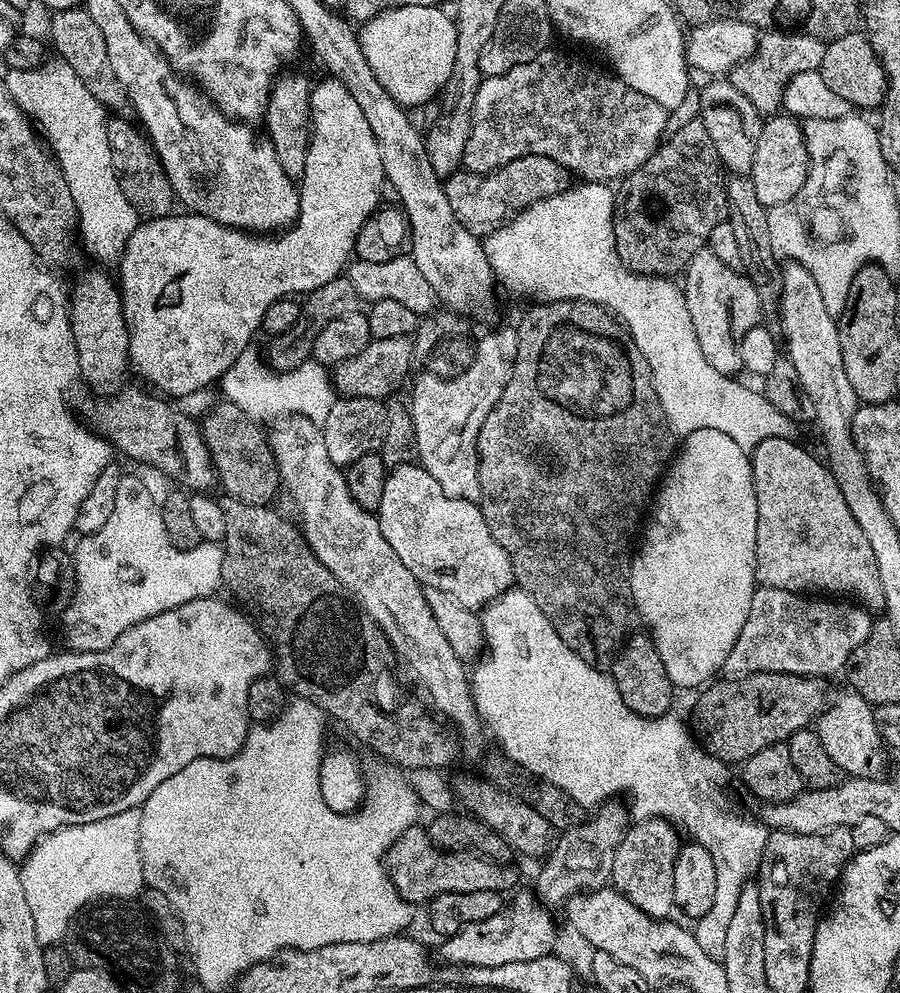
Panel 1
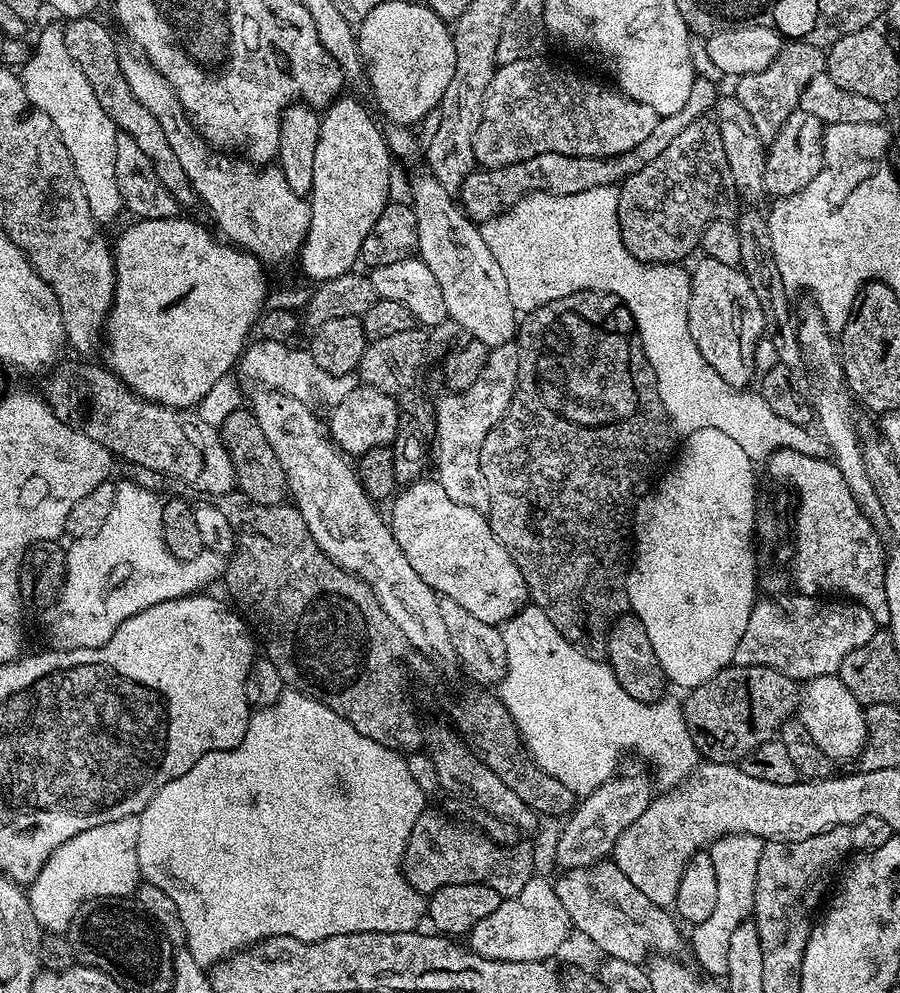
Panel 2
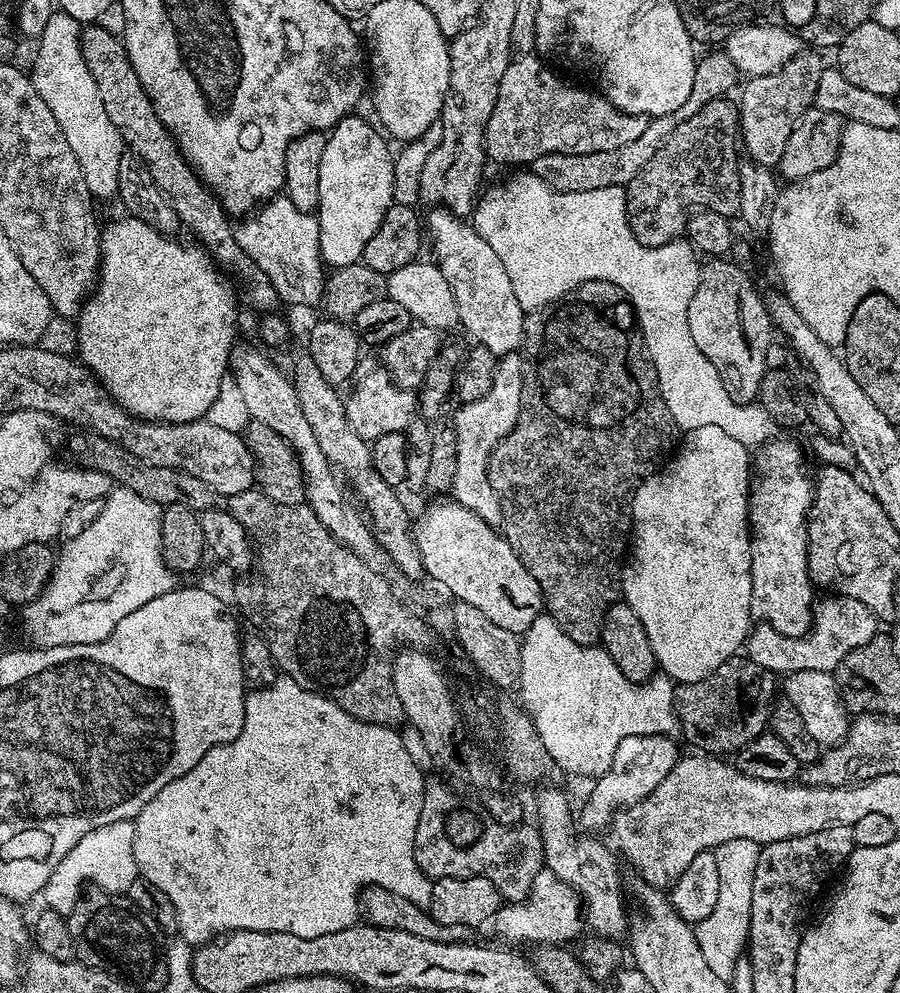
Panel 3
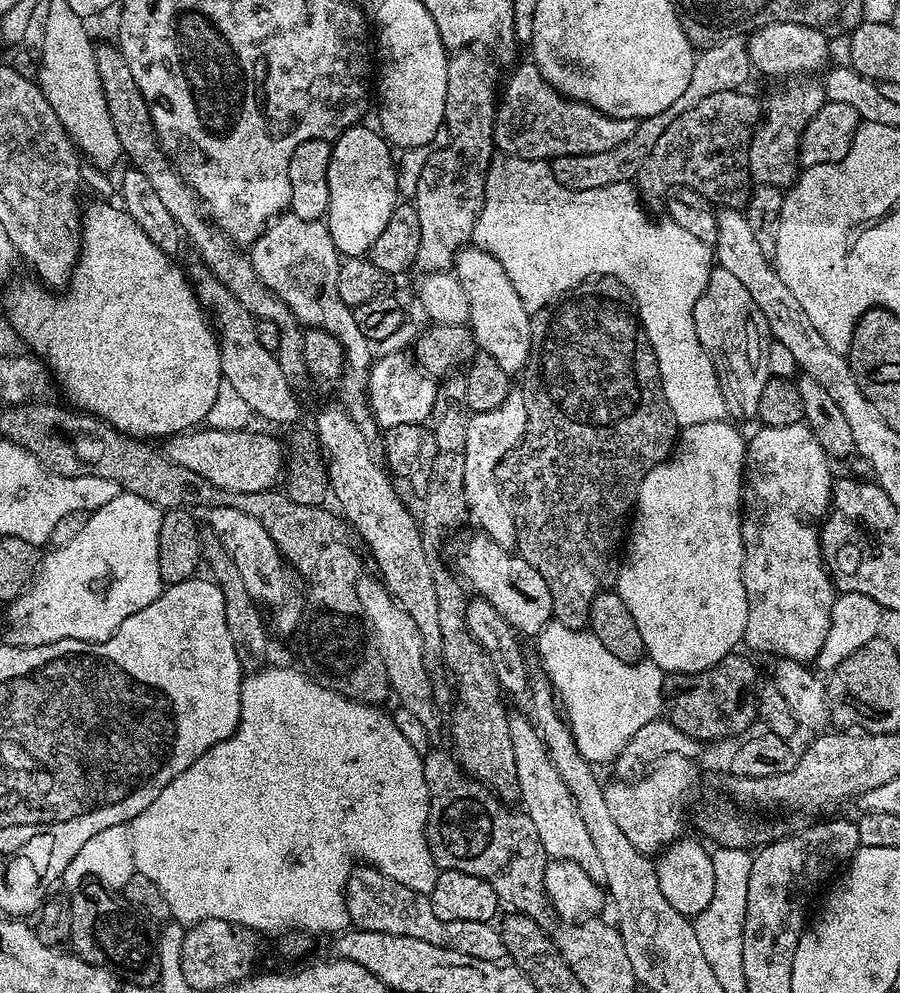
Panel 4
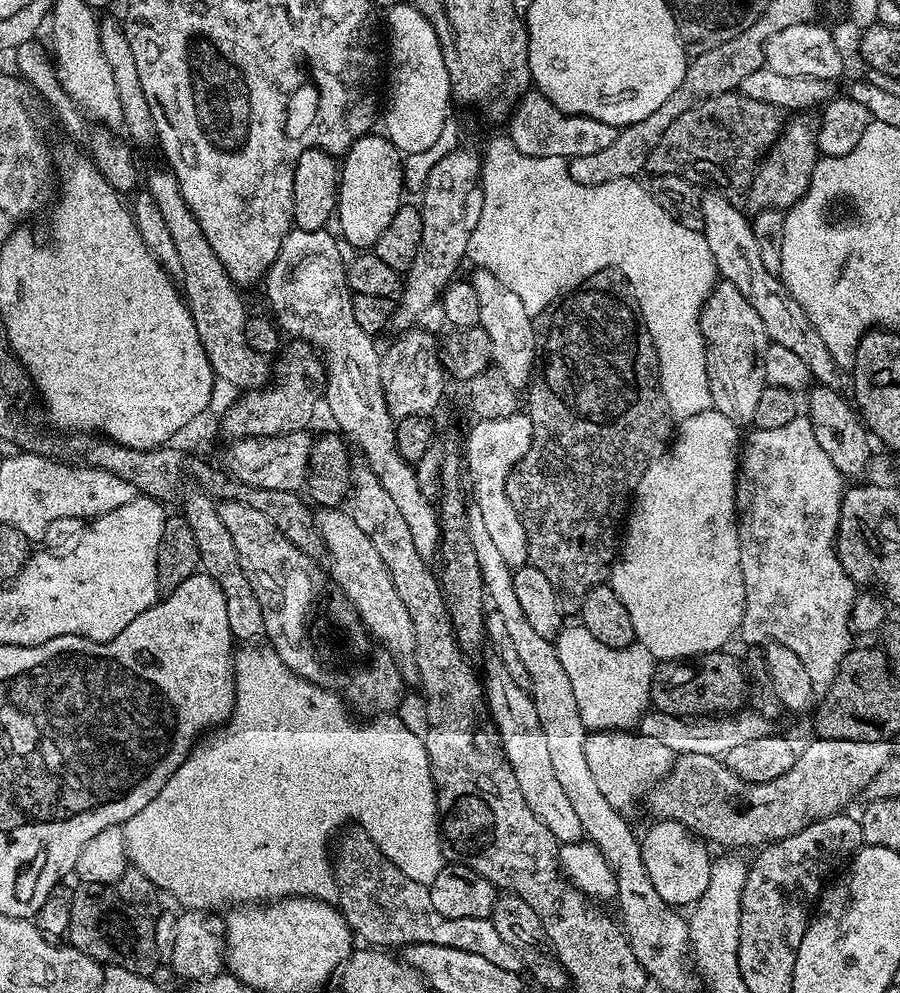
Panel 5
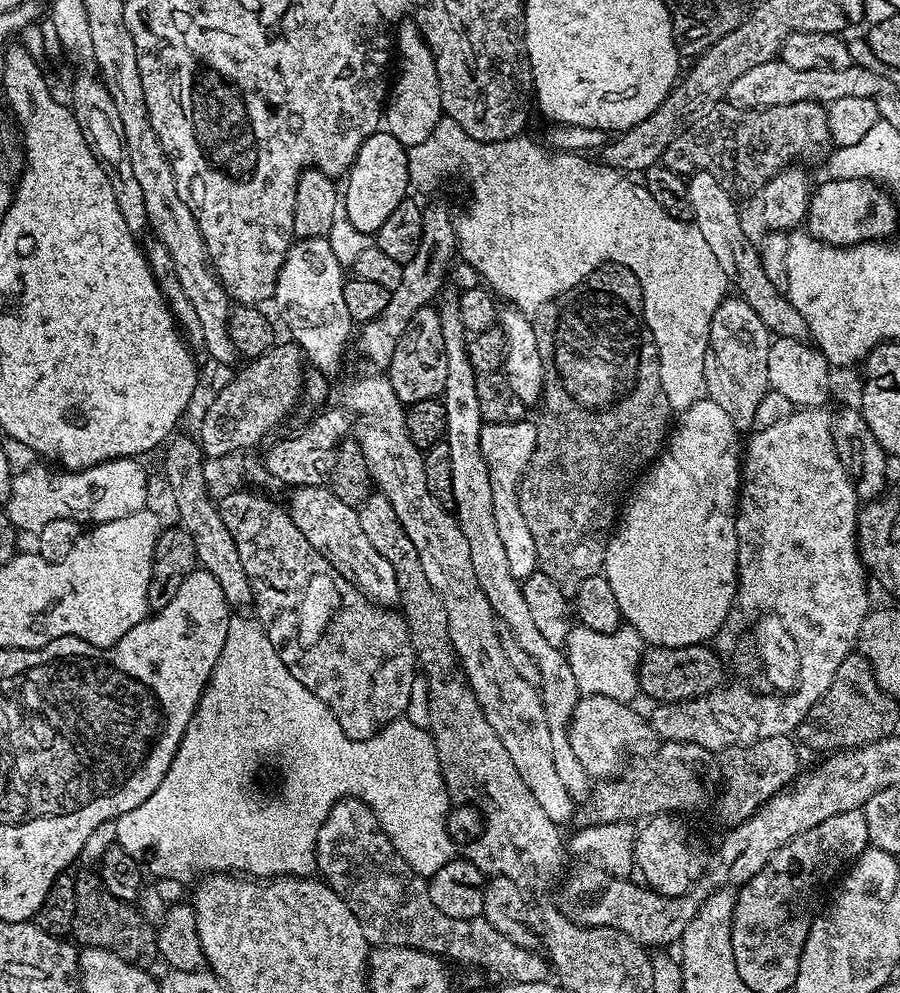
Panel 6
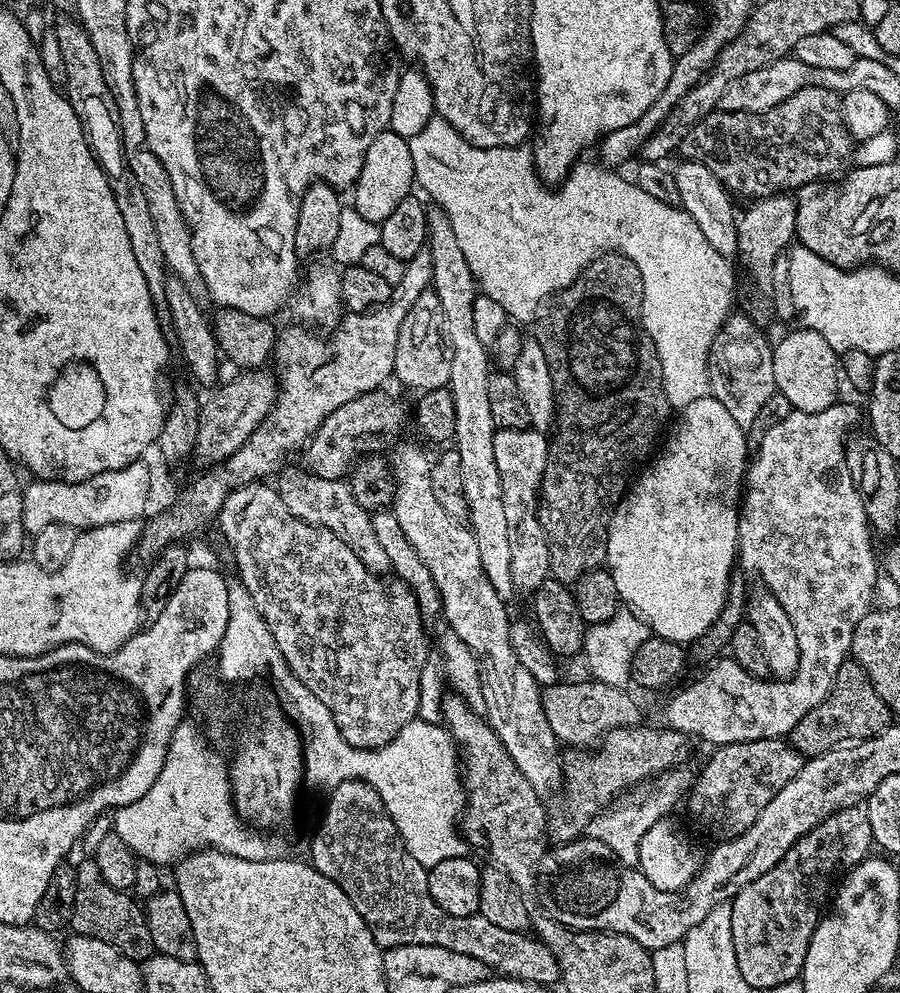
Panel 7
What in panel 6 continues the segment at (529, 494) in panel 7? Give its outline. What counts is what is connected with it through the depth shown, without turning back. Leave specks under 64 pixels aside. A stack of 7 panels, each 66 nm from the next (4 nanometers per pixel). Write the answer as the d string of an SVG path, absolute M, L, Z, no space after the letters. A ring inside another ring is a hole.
M525 418L509 424L485 424L480 435L480 449L482 458L486 458L486 466L490 474L490 488L494 494L494 516L498 522L498 534L502 537L502 544L506 549L506 559L510 562L510 574L518 581L525 581L538 570L538 550L534 544L534 534L530 534L530 526L526 526L526 518L520 509L520 482L524 473L528 471L528 464L538 442L538 430L531 419Z

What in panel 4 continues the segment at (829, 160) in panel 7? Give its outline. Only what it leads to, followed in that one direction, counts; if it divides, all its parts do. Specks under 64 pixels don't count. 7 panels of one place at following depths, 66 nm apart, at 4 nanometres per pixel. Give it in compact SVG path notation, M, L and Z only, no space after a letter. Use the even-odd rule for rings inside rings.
M744 90L702 98L698 106L690 106L686 114L678 114L678 118L666 126L662 138L654 142L654 150L646 154L635 179L641 197L645 201L659 196L661 199L675 186L702 194L713 206L739 209L746 205L750 195L748 147L761 117L761 101L747 96Z

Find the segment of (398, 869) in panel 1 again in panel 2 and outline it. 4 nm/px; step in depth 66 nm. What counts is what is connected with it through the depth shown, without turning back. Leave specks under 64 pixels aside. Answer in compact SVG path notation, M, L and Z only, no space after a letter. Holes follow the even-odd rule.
M426 810L414 822L416 832L410 830L410 838L404 851L404 877L419 892L431 894L447 884L485 884L502 898L516 896L534 875L533 845L516 848L516 852L500 852L500 844L492 848L484 836L476 836L463 823L455 824L440 812Z

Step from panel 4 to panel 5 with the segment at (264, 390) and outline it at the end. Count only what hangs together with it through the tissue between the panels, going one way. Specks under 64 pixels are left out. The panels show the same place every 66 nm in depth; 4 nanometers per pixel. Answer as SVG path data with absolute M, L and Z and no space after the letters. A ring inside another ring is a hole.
M171 170L163 171L149 174L146 191L154 198L162 218L166 221L166 227L174 238L178 263L182 265L182 274L178 277L182 285L182 295L194 318L202 350L206 350L206 358L215 379L230 382L238 390L261 388L269 381L270 364L269 361L264 361L267 360L265 353L256 352L254 346L250 346L244 333L250 316L249 313L244 313L241 289L224 269L218 254L214 254L210 242L206 242L206 234L202 234L198 218L194 218L190 206L182 198L176 175Z

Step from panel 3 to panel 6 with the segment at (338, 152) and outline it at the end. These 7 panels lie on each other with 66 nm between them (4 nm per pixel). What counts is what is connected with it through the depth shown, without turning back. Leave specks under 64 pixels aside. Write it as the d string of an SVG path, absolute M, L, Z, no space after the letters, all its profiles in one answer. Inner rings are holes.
M386 130L370 134L370 138L362 142L352 169L346 174L347 180L344 192L342 188L342 212L348 215L349 226L356 232L376 233L398 207L398 202L409 195L408 149Z

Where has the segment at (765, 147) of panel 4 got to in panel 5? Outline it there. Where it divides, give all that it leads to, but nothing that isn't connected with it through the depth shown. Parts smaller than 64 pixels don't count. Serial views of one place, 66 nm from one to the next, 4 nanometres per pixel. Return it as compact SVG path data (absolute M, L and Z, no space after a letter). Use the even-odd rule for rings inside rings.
M808 112L799 113L785 123L781 136L772 145L764 159L757 165L755 176L746 193L747 211L751 215L769 208L789 208L805 196L812 181L819 148L816 145L819 123L817 117Z

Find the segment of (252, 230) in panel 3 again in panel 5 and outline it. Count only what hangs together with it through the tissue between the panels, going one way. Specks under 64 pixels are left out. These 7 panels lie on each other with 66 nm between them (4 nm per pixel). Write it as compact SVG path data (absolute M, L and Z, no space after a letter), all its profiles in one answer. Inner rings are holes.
M293 227L289 230L280 253L266 269L262 288L268 291L275 323L289 337L305 340L322 354L327 373L323 403L328 403L341 428L339 431L360 447L363 463L376 475L378 482L386 486L386 494L394 498L402 518L406 518L406 526L410 526L418 554L431 561L440 546L440 517L433 501L418 488L415 467L402 458L396 445L396 420L390 414L382 386L381 353L378 348L376 352L373 333L362 330L362 326L354 322L353 293L348 290L346 260L340 257L341 245L337 237L330 233L322 228Z

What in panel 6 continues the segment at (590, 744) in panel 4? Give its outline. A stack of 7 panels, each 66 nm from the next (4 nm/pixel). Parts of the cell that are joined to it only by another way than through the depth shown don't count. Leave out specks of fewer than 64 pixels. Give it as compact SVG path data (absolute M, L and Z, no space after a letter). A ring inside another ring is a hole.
M583 626L573 627L568 635L566 655L570 670L578 682L581 693L589 696L605 696L615 700L632 702L638 696L640 686L640 659L644 657L644 639L631 626L622 626L617 632L598 634Z

